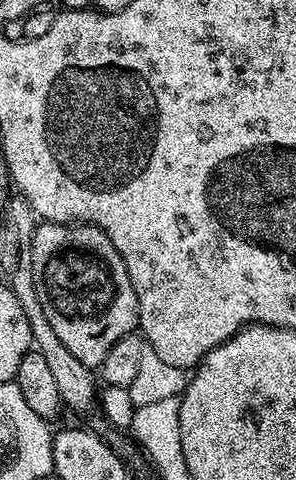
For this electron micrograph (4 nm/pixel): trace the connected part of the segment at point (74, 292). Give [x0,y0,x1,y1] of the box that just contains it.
[31,223,139,370]

